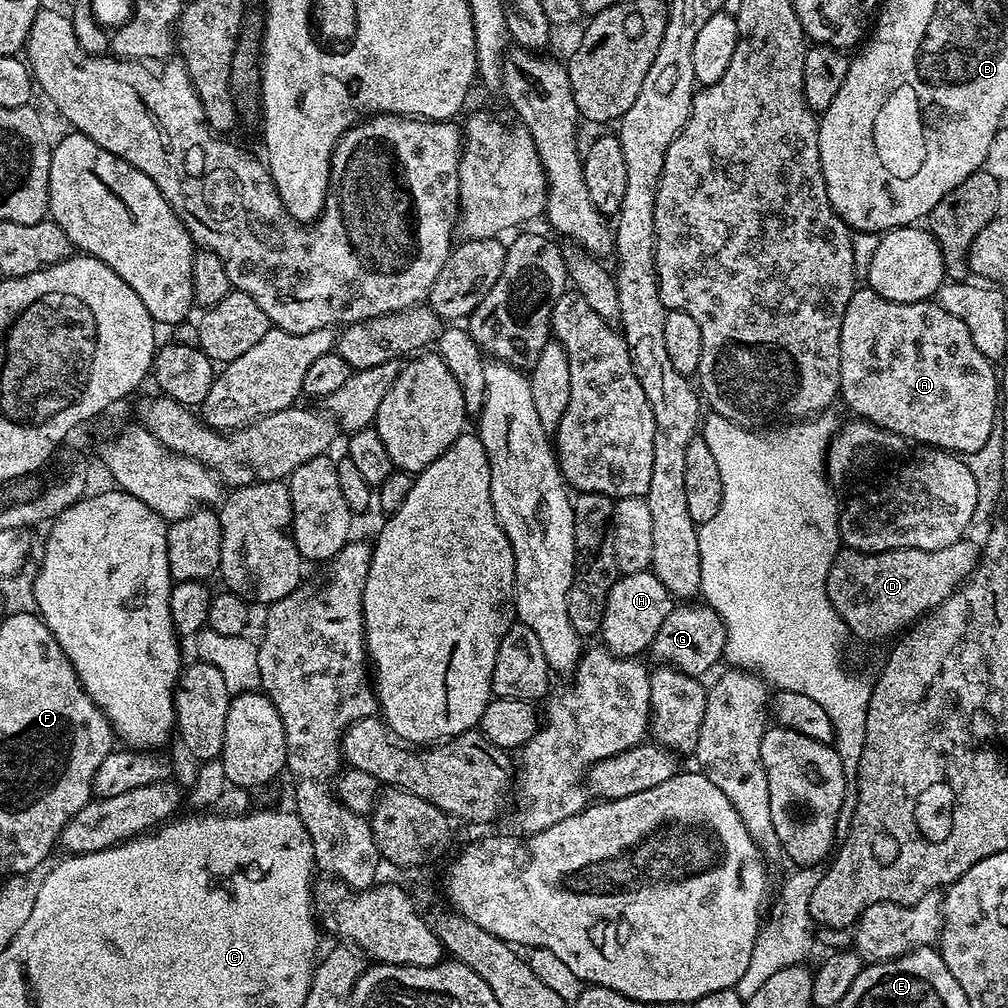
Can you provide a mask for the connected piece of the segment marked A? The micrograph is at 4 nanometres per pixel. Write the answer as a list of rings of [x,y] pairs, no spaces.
[[[857,287],[842,318],[840,391],[853,417],[868,420],[897,438],[917,440],[920,446],[942,448],[953,454],[982,450],[998,422],[998,372],[974,346],[962,318],[954,318],[935,299],[890,302],[874,289]]]

